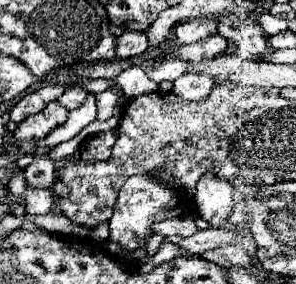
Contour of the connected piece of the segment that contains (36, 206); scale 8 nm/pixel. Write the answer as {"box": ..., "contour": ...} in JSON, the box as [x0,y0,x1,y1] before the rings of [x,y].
{"box":[25,188,53,216],"contour":[[[49,188],[45,190],[25,190],[25,202],[27,202],[27,214],[29,216],[41,216],[49,214],[53,206],[53,192]]]}

